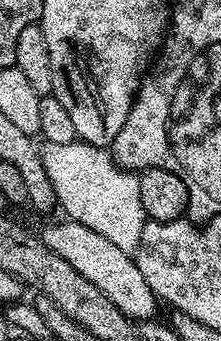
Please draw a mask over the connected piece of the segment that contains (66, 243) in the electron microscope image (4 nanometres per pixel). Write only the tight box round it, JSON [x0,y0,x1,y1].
[41,219,161,322]

